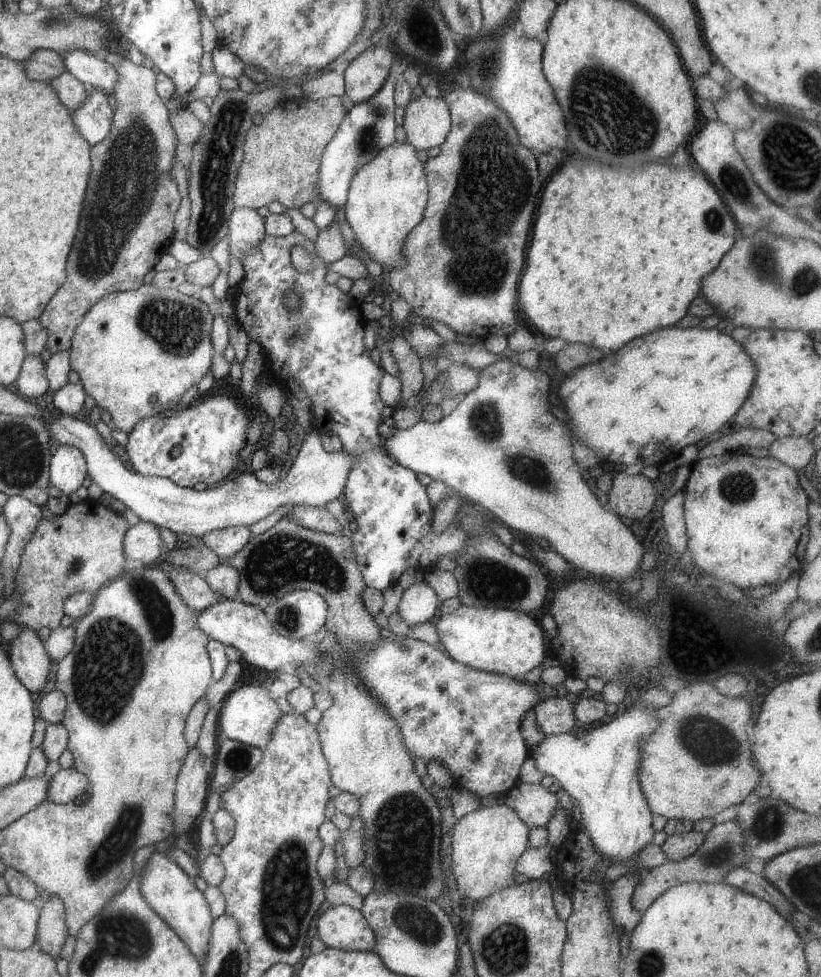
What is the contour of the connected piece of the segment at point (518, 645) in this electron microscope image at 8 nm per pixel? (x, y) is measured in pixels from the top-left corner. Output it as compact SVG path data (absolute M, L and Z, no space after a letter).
M459 605L451 614L442 614L436 625L438 643L457 664L521 679L525 672L541 664L547 653L547 640L540 624L519 610L469 608Z

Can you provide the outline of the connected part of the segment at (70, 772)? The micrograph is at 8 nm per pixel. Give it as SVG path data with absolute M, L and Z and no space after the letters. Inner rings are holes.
M59 769L49 780L46 799L55 804L66 804L87 793L88 778L75 769Z

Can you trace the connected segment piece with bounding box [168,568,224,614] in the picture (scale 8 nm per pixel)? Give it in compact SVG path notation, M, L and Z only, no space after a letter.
M179 568L176 571L171 571L168 579L173 584L177 596L183 600L189 610L200 613L207 606L216 601L223 600L221 594L213 592L204 578L200 578L196 572Z

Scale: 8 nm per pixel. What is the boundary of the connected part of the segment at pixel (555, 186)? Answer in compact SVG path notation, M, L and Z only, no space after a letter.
M573 154L549 176L547 184L543 186L541 202L537 206L537 218L533 222L531 240L527 246L529 250L525 252L523 274L519 278L517 287L518 307L523 310L525 318L541 332L541 340L543 336L547 336L547 338L561 338L565 342L587 344L603 352L619 350L631 338L643 336L655 328L671 326L687 314L689 304L700 292L701 278L715 270L721 257L736 241L736 227L727 206L721 202L713 184L692 164L673 168L661 162L647 162L635 168L611 168L611 166L601 166L599 162L593 162L591 158L581 158Z

